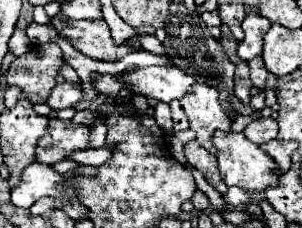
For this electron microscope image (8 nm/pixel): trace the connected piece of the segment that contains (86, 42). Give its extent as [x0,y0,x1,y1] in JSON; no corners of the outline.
[50,17,136,61]

